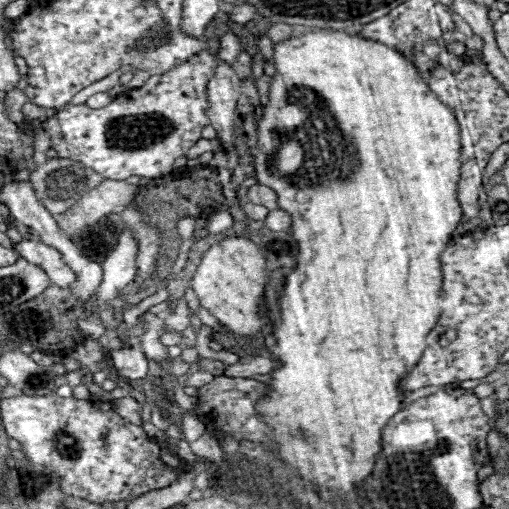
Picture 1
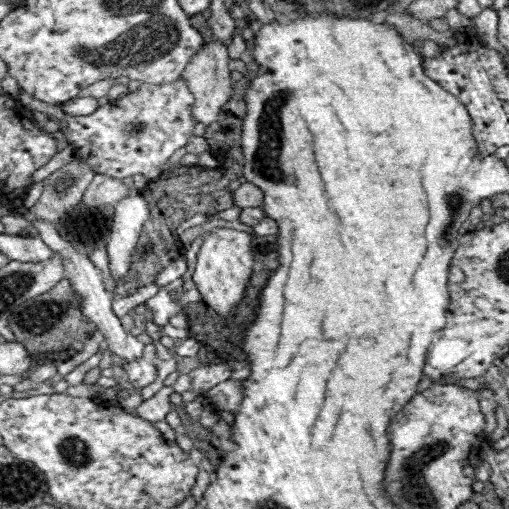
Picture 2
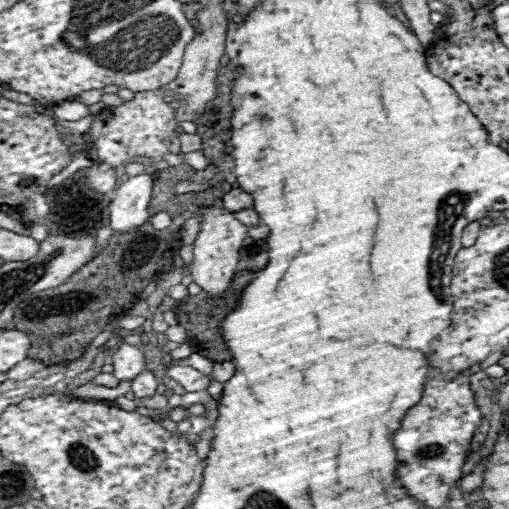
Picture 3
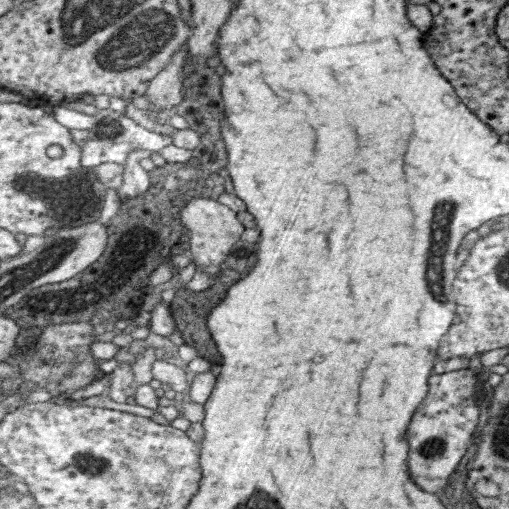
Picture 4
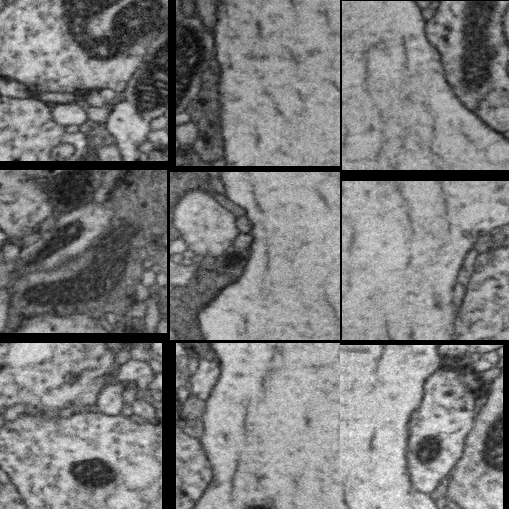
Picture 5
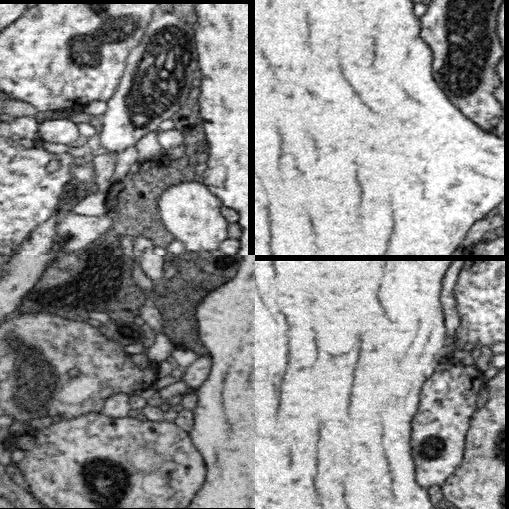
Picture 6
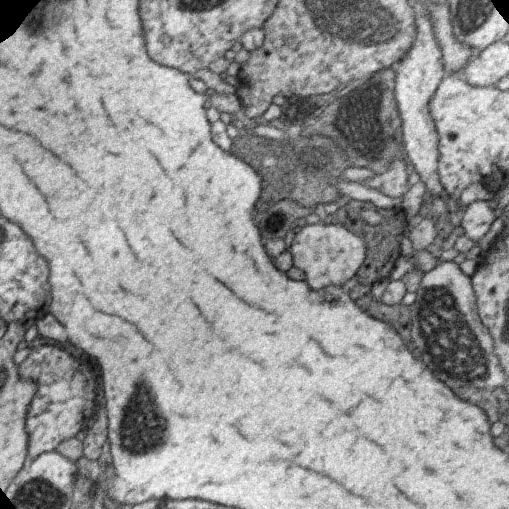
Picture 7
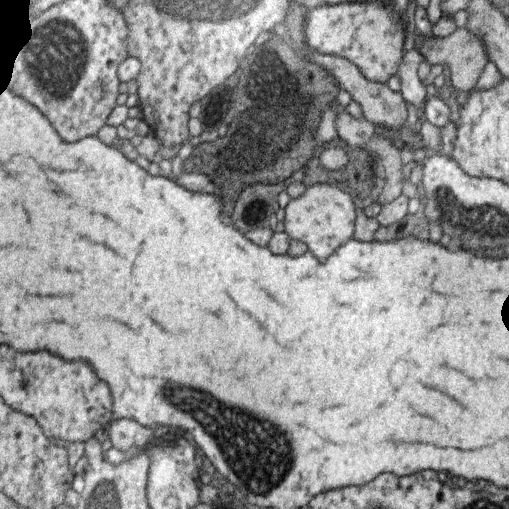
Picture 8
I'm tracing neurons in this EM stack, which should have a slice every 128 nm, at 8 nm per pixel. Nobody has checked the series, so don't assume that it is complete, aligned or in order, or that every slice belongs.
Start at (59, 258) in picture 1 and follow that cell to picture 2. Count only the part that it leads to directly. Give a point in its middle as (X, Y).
(33, 249)

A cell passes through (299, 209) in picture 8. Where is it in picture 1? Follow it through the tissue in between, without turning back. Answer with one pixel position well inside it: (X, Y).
(232, 279)

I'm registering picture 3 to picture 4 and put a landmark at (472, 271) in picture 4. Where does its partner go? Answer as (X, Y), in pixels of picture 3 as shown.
(472, 271)

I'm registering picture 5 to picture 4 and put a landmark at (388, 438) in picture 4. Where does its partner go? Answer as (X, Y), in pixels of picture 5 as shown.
(382, 444)

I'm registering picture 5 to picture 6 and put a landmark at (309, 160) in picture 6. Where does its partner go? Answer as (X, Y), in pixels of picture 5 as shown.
(320, 156)

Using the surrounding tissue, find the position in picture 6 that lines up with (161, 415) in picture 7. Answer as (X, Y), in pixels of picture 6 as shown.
(426, 197)

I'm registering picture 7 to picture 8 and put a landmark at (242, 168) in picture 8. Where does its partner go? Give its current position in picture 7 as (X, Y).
(290, 175)

